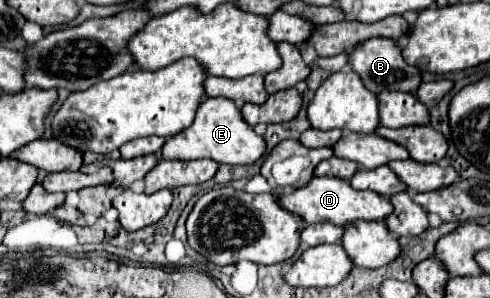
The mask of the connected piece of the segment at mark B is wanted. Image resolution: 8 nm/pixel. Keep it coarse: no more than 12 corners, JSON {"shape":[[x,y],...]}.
{"shape":[[370,38],[348,52],[364,86],[414,92],[420,70],[392,38]]}

